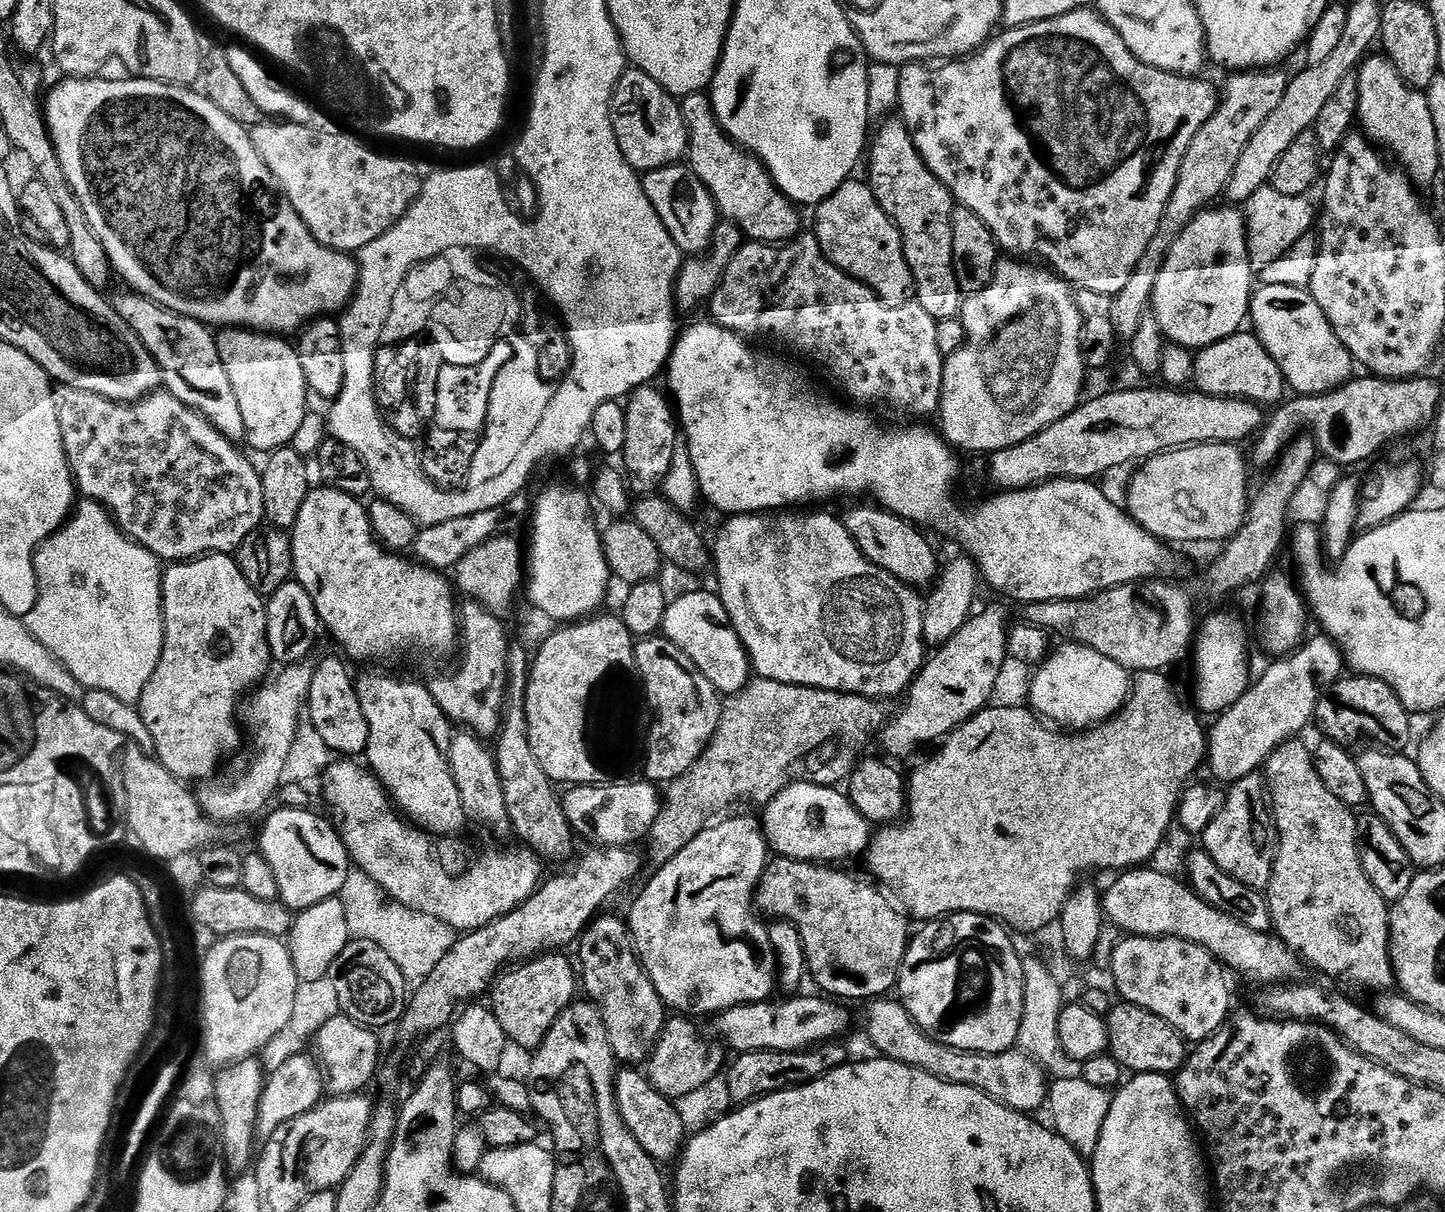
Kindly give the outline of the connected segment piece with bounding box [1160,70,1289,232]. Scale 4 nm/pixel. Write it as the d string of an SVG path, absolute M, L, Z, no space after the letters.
M1240 70L1229 75L1232 77L1224 92L1222 88L1216 113L1201 126L1198 134L1194 134L1184 155L1180 176L1176 179L1174 194L1170 194L1160 228L1181 232L1197 212L1207 209L1215 201L1212 199L1227 189L1234 174L1234 166L1238 166L1238 158L1242 158L1242 150L1246 150L1258 126L1262 126L1278 102L1282 102L1282 94L1286 94L1289 77L1276 71L1280 70Z

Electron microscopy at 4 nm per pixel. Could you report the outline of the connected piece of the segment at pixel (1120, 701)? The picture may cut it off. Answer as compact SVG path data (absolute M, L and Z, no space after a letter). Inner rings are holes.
M1064 642L1031 673L1031 711L1064 730L1087 730L1111 720L1130 695L1130 674L1118 662L1085 644ZM1053 720L1053 721L1052 721Z

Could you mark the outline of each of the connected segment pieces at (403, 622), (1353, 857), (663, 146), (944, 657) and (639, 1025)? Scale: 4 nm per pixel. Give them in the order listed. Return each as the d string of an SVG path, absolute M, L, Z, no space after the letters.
M320 486L317 489L317 492L316 489L309 491L306 502L302 502L302 510L298 510L296 524L290 530L290 539L292 541L292 574L295 583L300 584L302 590L306 590L306 594L310 594L310 602L314 602L316 619L322 625L323 631L325 628L344 647L345 653L343 652L343 655L349 661L388 660L391 656L402 655L403 652L429 652L432 656L444 656L452 647L457 647L458 603L456 604L455 598L452 597L454 588L450 583L449 577L381 546L376 536L372 533L372 523L368 517L368 509L357 497L345 492L339 492L333 488Z
M1293 738L1278 745L1268 756L1262 769L1270 801L1272 822L1276 829L1276 861L1272 863L1272 877L1266 889L1268 909L1272 915L1275 935L1305 965L1313 964L1320 972L1345 980L1356 988L1369 988L1384 994L1396 984L1392 970L1392 955L1388 952L1389 901L1374 890L1370 878L1362 870L1356 845L1357 817L1353 809L1330 794L1318 776L1313 749Z
M625 71L624 77L616 84L612 95L612 109L610 122L614 126L614 134L618 138L618 146L626 158L626 162L637 173L653 172L671 164L679 164L688 154L688 123L684 120L683 107L678 103L677 97L671 96L654 78L650 78L642 71Z
M1004 608L977 611L946 643L925 659L916 679L908 685L904 709L882 729L884 748L892 756L908 756L915 744L943 741L956 728L989 707L994 682L1008 655L1008 612Z
M597 915L578 937L578 980L583 991L584 988L588 991L587 999L600 1011L613 1057L621 1065L640 1066L660 1039L666 1023L666 1005L636 957L627 923L621 917L619 920L616 916L604 915Z

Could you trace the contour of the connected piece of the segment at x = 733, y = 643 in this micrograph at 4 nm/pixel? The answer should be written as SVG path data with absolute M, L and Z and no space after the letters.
M688 592L685 596L680 596L669 603L666 614L664 615L664 627L662 629L663 639L674 642L690 662L702 673L720 694L735 694L747 686L750 679L750 661L748 651L738 638L734 626L730 622L730 614L726 606L720 601L719 595L712 592Z

